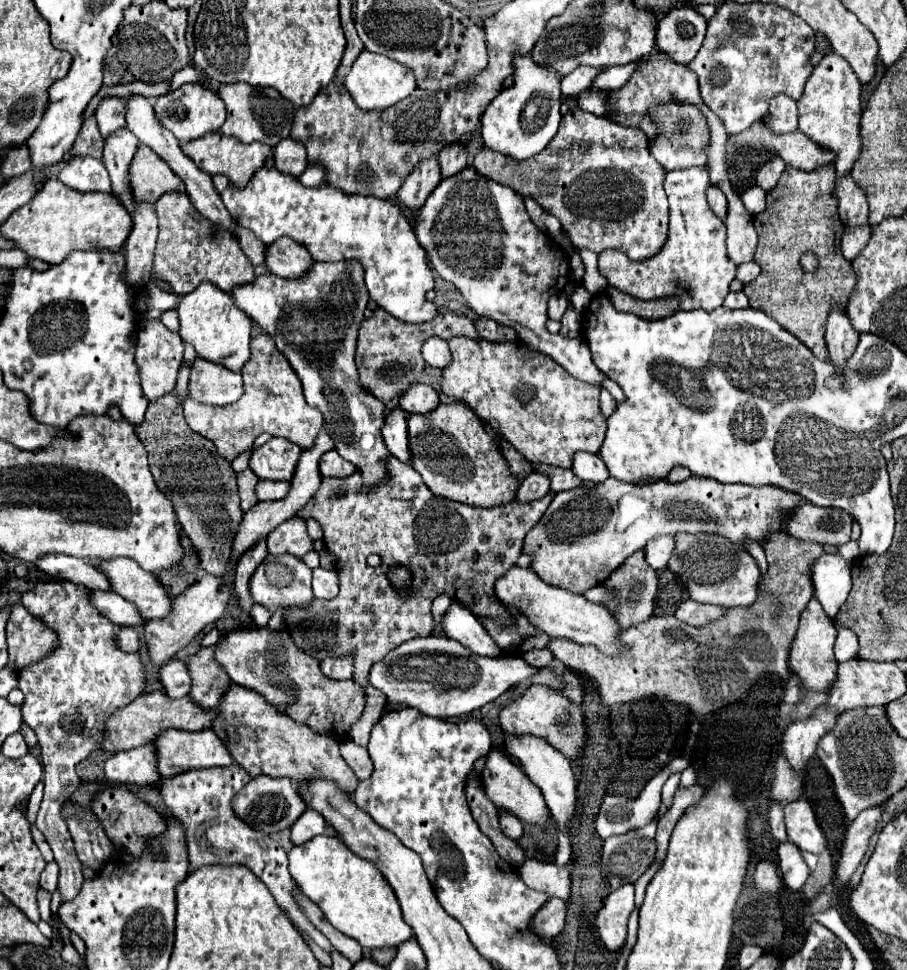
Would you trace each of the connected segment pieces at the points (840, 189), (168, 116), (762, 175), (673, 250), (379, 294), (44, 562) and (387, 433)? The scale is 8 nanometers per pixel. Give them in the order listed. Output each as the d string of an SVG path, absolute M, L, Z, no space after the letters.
M838 176L834 196L838 200L838 214L848 226L868 226L868 200L866 192L854 182L854 178Z
M182 84L178 90L172 90L160 96L154 110L156 110L158 120L164 124L164 128L168 128L180 142L190 142L204 134L218 132L218 128L226 120L226 106L222 98L210 88L200 86L200 84Z
M774 158L774 160L766 162L756 172L756 184L768 193L777 185L780 176L782 176L782 172L784 172L784 168L786 168L786 164L780 158Z
M706 168L672 170L666 174L664 190L670 202L670 232L668 240L654 258L634 262L616 250L598 254L598 272L612 288L628 292L642 300L660 296L678 296L682 310L702 308L712 312L724 304L730 292L730 282L736 278L736 264L726 254L726 224L710 210L706 190L710 176Z
M268 166L258 168L246 188L237 188L226 176L212 180L230 216L250 228L266 246L288 236L302 244L316 262L358 262L364 268L370 298L402 322L424 324L440 314L434 302L426 302L426 292L434 288L426 252L418 244L408 216L392 200L346 194L334 186L306 188L298 178Z
M48 554L40 558L36 566L50 578L60 578L60 580L68 580L74 584L82 584L88 590L102 590L102 592L112 590L108 576L100 572L100 568L96 568L94 564L88 564L80 558L72 558L66 554Z
M394 408L390 416L386 416L386 424L382 428L384 442L388 444L388 450L394 458L398 458L404 464L412 464L412 454L408 446L408 428L406 428L406 412L400 408Z

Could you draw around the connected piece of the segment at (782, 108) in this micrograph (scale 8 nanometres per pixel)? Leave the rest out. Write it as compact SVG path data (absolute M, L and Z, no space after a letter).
M776 96L770 104L768 118L764 122L770 126L772 132L776 134L786 134L798 130L798 104L790 96Z

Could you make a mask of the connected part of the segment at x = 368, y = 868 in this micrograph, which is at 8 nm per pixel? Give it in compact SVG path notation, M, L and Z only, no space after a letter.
M316 836L288 852L290 874L304 896L322 910L324 918L342 934L358 940L362 948L394 948L414 936L404 922L398 898L378 868L356 856L338 836Z

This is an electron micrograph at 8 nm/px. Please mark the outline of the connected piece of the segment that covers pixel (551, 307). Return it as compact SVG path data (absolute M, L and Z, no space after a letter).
M564 298L548 300L548 316L550 316L550 320L560 320L564 310L566 310L566 304L568 304L568 300L564 300Z

